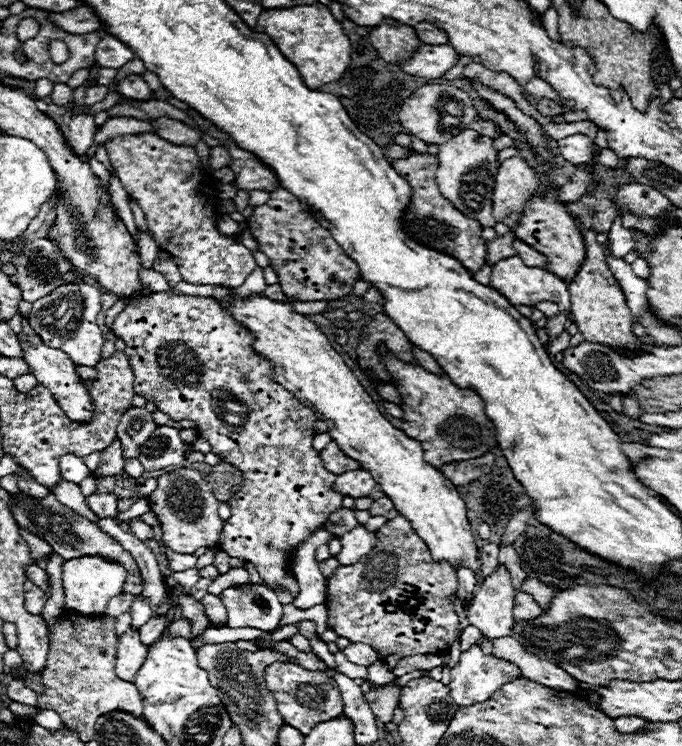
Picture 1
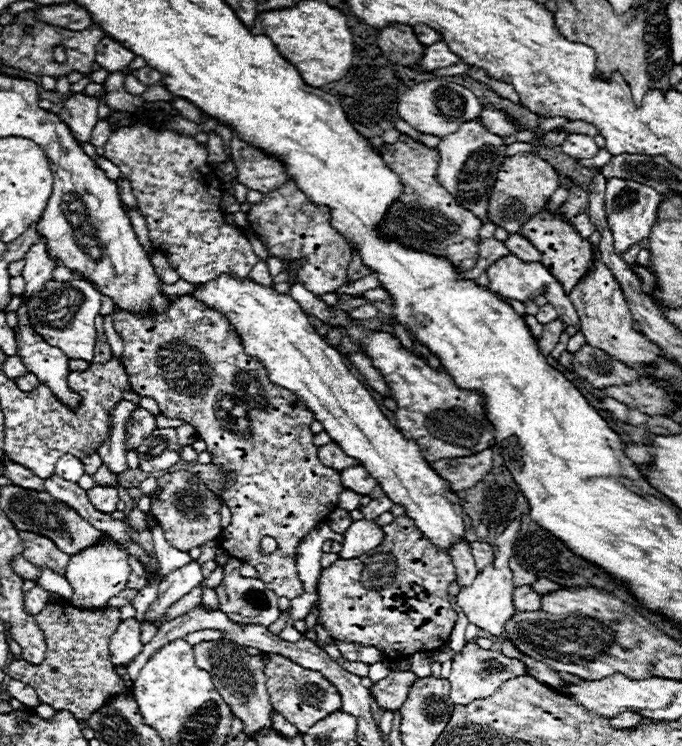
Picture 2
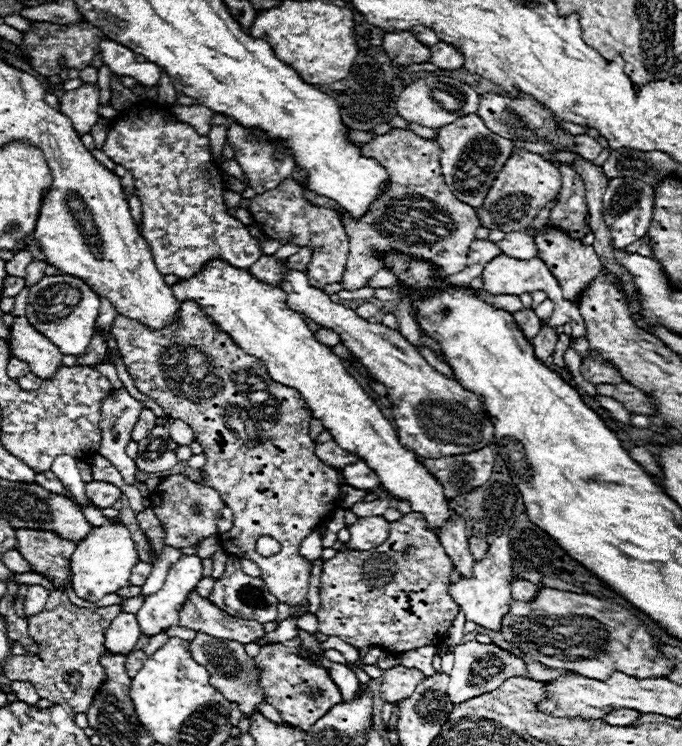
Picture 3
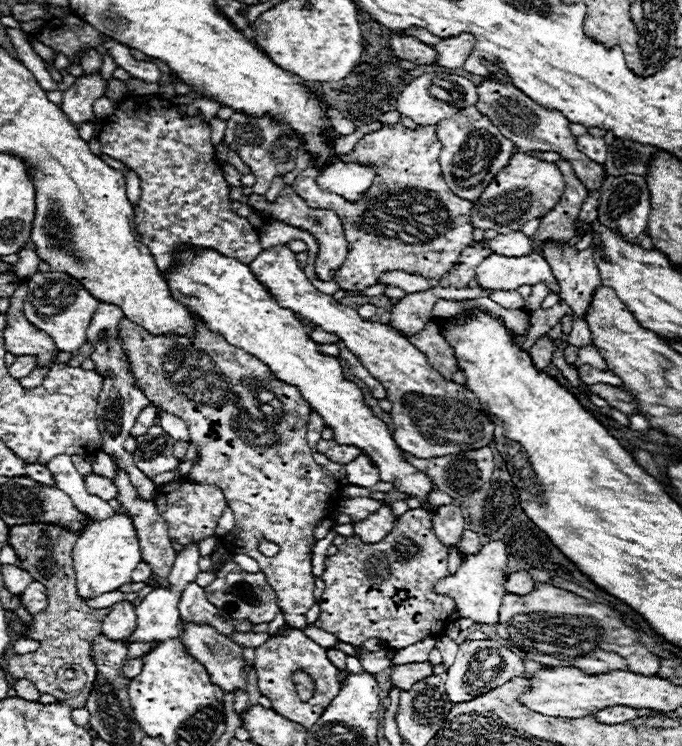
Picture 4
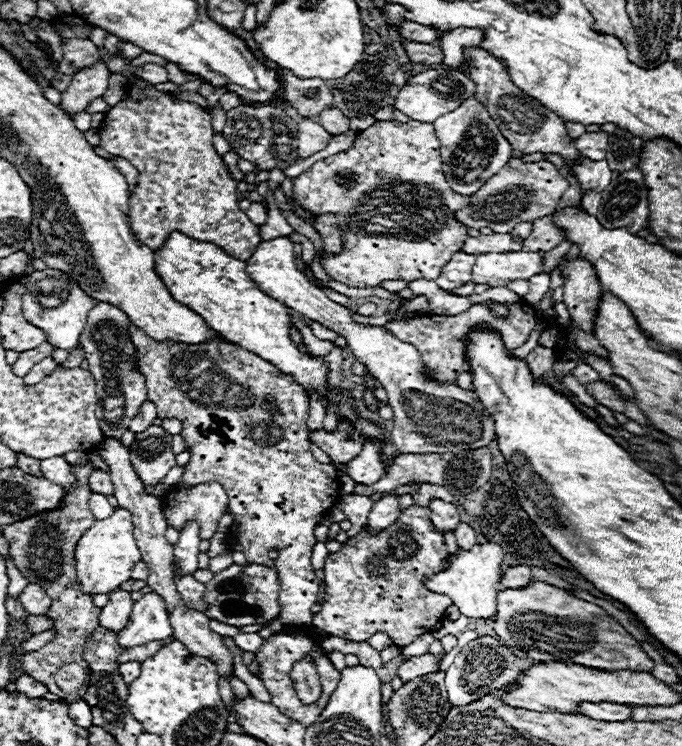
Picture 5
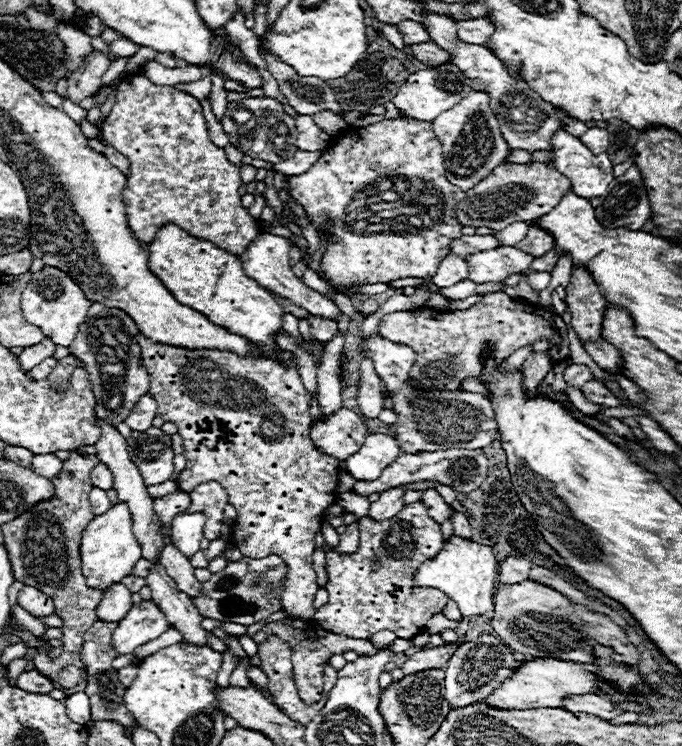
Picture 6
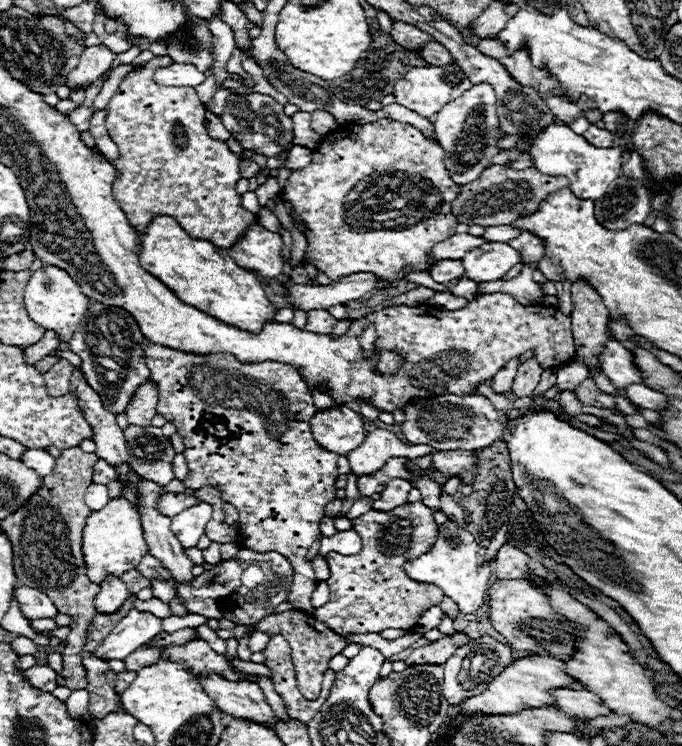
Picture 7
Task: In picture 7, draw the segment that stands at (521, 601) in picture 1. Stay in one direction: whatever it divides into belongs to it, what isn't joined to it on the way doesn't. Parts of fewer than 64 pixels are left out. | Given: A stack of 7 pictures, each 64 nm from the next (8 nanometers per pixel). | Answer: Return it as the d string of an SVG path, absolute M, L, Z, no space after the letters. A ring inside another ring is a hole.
M504 544L494 560L494 570L500 580L520 580L526 572L530 556L512 544Z

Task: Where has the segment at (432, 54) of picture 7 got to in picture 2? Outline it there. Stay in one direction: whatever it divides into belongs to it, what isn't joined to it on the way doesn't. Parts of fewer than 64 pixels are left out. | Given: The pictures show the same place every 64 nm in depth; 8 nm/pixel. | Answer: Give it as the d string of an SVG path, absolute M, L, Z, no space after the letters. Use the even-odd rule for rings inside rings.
M386 26L378 32L378 46L386 60L412 68L424 54L424 46L408 26Z

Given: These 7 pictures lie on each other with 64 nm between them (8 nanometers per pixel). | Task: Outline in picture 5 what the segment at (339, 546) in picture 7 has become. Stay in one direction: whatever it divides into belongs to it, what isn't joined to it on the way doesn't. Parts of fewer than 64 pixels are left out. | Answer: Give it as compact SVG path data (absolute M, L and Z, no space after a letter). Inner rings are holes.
M342 494L337 499L335 506L341 509L346 517L352 517L352 528L346 532L348 540L352 540L362 530L372 504L374 502L368 496L358 496L358 494Z

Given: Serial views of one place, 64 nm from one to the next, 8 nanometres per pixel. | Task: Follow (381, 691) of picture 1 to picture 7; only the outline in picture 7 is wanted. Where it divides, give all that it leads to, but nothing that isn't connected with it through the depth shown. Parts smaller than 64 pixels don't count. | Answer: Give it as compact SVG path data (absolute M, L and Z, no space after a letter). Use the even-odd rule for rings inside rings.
M454 632L452 636L444 636L428 646L416 648L408 658L406 664L444 664L456 648L468 644L470 638L466 636L466 632Z

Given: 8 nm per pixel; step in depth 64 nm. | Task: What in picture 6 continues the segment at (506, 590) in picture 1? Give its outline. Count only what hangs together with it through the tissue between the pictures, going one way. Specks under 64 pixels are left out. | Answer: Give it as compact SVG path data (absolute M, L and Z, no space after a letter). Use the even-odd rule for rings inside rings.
M452 536L452 542L444 542L436 558L420 564L420 568L414 572L414 582L420 586L432 586L442 590L450 600L458 604L462 616L480 616L494 610L492 594L496 588L496 576L498 560L492 546L482 546L474 540Z

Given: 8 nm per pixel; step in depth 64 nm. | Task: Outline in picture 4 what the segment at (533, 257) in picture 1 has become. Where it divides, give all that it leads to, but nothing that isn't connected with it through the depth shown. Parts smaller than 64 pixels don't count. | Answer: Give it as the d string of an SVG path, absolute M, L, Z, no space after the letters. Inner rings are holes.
M510 232L510 234L498 234L496 238L492 240L480 240L480 242L474 242L474 244L480 244L482 248L490 248L492 252L496 254L504 254L504 256L524 256L524 254L530 254L532 248L530 248L530 238L524 236L522 232Z

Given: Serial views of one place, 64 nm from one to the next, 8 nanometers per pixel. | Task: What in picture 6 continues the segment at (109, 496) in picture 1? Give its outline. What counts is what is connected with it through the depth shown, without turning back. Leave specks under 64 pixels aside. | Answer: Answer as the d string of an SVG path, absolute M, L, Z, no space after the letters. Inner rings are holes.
M102 462L92 470L90 478L92 478L92 486L100 486L102 490L108 490L112 486L112 480L114 480L110 468L106 464L102 464Z

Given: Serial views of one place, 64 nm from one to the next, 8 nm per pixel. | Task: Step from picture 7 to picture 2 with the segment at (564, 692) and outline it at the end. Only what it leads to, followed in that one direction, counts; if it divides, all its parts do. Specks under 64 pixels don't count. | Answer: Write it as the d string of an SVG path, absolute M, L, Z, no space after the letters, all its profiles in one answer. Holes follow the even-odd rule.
M620 712L618 716L610 718L610 724L616 728L636 728L642 722L640 714L632 714L632 712Z

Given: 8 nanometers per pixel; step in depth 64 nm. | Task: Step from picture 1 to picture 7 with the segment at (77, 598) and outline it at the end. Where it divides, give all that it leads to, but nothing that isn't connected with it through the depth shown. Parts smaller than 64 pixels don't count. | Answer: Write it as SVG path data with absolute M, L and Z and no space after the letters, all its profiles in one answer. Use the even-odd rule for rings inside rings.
M124 496L112 498L102 510L92 510L82 536L82 552L88 566L88 576L92 582L100 584L106 574L124 574L140 564L148 554L148 546L142 538L140 514Z

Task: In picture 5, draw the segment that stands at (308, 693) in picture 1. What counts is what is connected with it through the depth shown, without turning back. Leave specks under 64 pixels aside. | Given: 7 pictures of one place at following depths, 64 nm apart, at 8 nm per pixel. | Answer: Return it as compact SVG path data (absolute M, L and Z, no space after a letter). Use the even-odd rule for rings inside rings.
M274 634L270 638L266 638L260 646L260 650L255 653L255 659L260 664L260 680L264 682L266 690L272 694L272 704L282 712L282 714L288 714L288 718L304 724L304 726L310 726L312 722L316 722L316 718L320 716L320 712L324 710L328 698L332 696L332 690L336 690L338 686L338 680L340 680L340 672L332 666L332 662L328 660L328 656L320 650L320 647L310 638L297 634ZM305 657L311 657L317 668L317 672L322 680L322 698L316 702L316 704L302 704L296 690L294 690L294 684L290 680L290 670L292 670L292 664L296 660L301 660Z

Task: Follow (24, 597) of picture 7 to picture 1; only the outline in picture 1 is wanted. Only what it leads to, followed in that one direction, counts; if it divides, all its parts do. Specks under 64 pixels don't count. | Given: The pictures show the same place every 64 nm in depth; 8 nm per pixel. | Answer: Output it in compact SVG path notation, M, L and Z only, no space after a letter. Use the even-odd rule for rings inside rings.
M34 586L32 590L26 592L26 602L24 602L24 606L26 606L28 612L32 612L32 614L42 614L44 604L46 604L46 592L44 592L42 588Z

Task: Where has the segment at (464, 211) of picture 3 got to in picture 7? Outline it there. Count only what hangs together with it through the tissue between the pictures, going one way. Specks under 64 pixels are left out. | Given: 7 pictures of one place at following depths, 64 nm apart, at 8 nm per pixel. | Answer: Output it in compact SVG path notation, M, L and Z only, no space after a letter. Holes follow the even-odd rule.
M378 120L372 124L352 124L346 122L342 124L338 130L332 130L324 136L324 140L320 142L320 146L312 152L312 162L302 168L302 170L292 170L284 188L282 188L282 200L292 204L294 210L294 224L296 228L306 236L308 240L308 248L304 252L304 260L302 264L310 262L312 266L316 266L320 272L324 272L328 278L338 280L344 278L348 274L356 274L356 272L374 272L380 274L382 278L400 278L400 270L408 264L414 272L422 272L422 270L430 270L428 266L428 250L436 244L436 242L444 242L444 238L450 238L452 234L456 234L456 218L450 214L450 204L452 198L456 198L458 194L458 186L448 178L448 172L444 168L444 150L440 144L436 144L434 140L428 140L418 128L414 128L412 124L404 124L404 122L396 122L396 120Z

